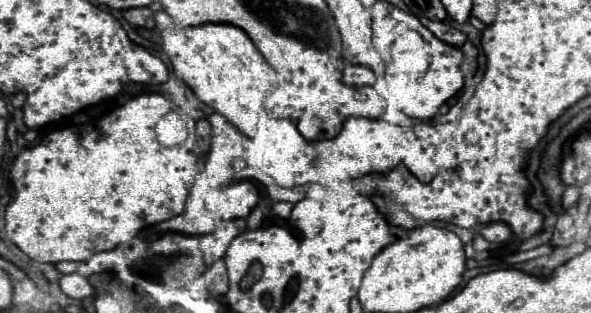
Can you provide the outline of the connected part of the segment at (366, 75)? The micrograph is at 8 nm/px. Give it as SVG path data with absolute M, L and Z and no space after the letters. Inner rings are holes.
M346 65L344 67L344 83L348 85L374 85L376 73L364 65Z

